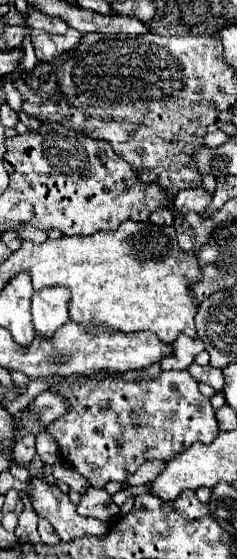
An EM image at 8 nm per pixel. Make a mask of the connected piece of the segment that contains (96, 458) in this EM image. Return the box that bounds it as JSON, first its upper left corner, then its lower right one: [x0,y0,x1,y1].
[46,372,218,488]

